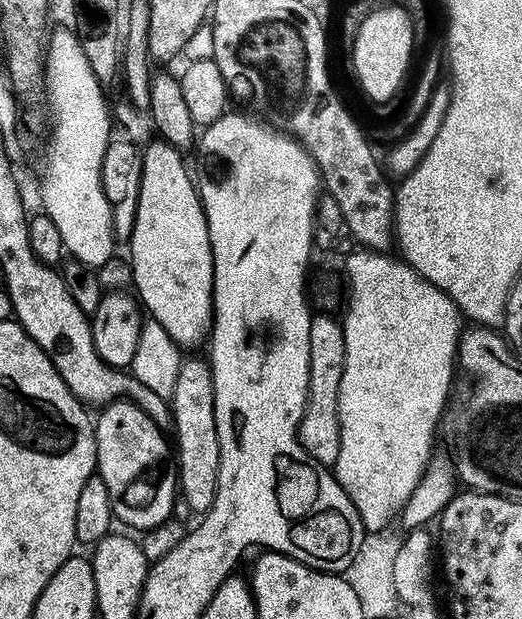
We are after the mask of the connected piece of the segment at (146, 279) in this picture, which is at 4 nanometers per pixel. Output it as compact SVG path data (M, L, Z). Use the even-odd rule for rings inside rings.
M154 140L142 151L143 175L137 200L136 224L129 241L129 265L133 290L142 309L169 334L175 345L199 346L208 341L213 325L215 296L215 265L211 255L211 241L207 217L193 178L187 175L187 166L176 147L162 140Z

